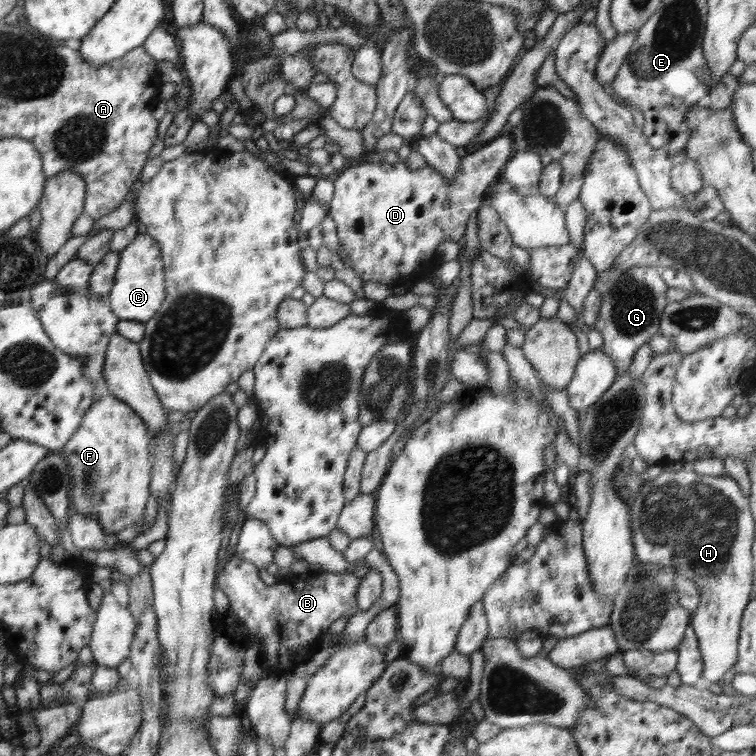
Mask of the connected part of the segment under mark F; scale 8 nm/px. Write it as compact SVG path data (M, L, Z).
M108 394L93 402L61 451L70 469L71 513L94 515L109 535L141 518L151 498L148 456L152 441L142 417L124 401Z

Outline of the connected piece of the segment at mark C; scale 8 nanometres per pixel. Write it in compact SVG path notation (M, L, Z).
M147 233L137 234L134 241L119 253L119 264L116 269L114 287L105 297L112 312L119 319L145 323L162 306L164 301L165 274L160 246Z

